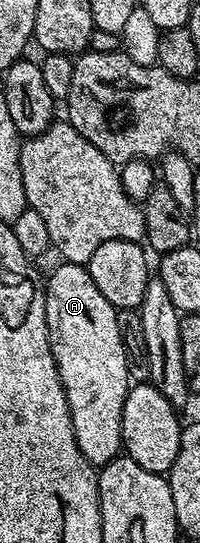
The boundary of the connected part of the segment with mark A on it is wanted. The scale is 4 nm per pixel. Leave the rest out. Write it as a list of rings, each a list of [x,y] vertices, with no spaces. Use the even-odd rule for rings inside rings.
[[[61,261],[42,286],[50,352],[66,392],[74,436],[82,456],[99,468],[121,453],[122,408],[130,389],[128,353],[118,332],[116,307],[98,292],[87,265]]]

